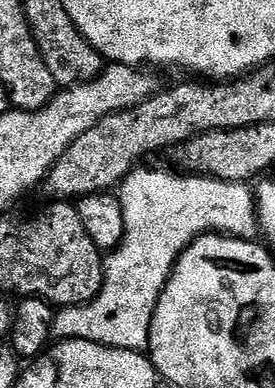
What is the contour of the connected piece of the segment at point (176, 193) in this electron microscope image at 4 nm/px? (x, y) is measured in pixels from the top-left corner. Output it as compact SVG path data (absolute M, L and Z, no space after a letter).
M145 165L138 166L125 179L119 188L121 208L125 211L125 241L120 248L121 267L129 271L129 279L133 284L129 291L137 295L129 300L125 287L121 283L106 282L103 293L96 300L84 308L77 309L73 316L65 315L56 320L55 335L58 340L86 339L103 343L107 347L126 347L128 351L145 349L149 346L150 328L153 325L154 312L157 310L159 292L169 282L179 260L185 254L187 248L193 246L193 242L216 232L218 235L233 235L233 226L237 223L237 211L229 207L233 199L229 195L221 195L221 191L233 190L233 195L241 199L248 193L250 184L233 183L229 179L218 179L208 173L196 173L197 175L176 175L173 171L148 171Z

